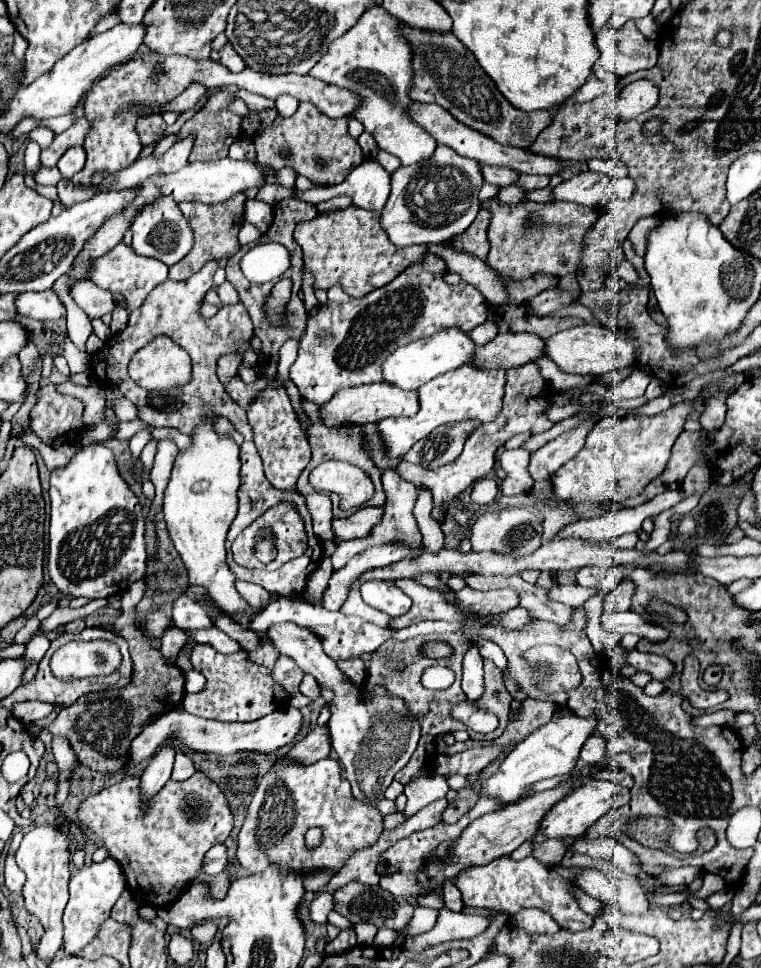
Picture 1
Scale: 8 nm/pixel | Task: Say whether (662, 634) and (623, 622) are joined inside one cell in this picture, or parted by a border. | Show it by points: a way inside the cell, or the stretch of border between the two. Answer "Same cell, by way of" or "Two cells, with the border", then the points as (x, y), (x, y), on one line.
Same cell, by way of (640, 630)

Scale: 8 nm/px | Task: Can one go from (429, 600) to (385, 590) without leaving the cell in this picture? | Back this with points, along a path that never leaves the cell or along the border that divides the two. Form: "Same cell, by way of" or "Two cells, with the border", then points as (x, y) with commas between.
Two cells, with the border (394, 582), (413, 601), (411, 609), (405, 615), (402, 615), (400, 618), (394, 619)

